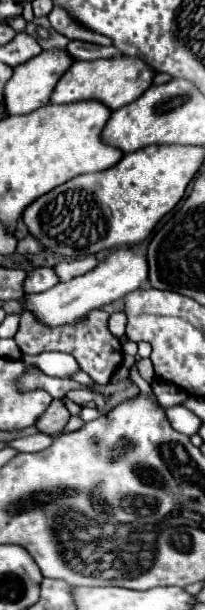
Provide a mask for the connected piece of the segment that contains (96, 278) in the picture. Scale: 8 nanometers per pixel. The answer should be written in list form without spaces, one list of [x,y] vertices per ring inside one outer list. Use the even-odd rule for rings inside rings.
[[[132,248],[114,250],[106,260],[102,260],[94,270],[84,276],[76,276],[68,282],[60,282],[54,288],[40,294],[24,296],[24,310],[32,312],[34,318],[44,326],[70,326],[74,322],[82,322],[92,310],[100,310],[102,306],[112,304],[114,300],[138,290],[146,280],[146,256],[134,252]]]

